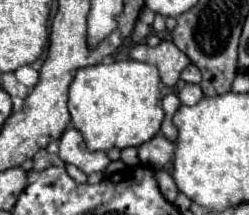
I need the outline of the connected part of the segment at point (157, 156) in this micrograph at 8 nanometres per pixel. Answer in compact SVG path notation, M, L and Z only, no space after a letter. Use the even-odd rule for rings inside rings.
M156 134L150 142L144 142L138 148L138 160L150 168L162 168L170 162L174 154L174 142L170 142L164 134Z

